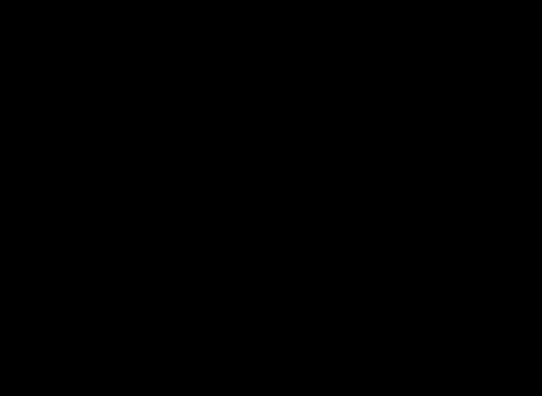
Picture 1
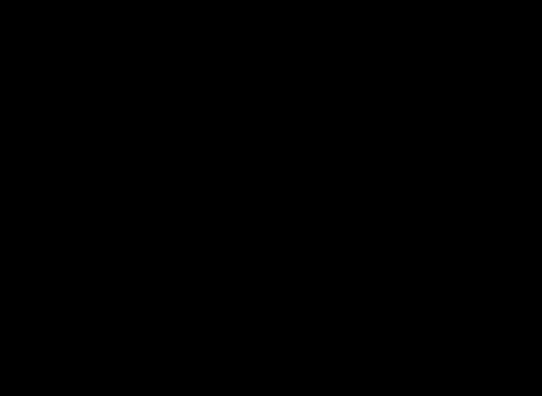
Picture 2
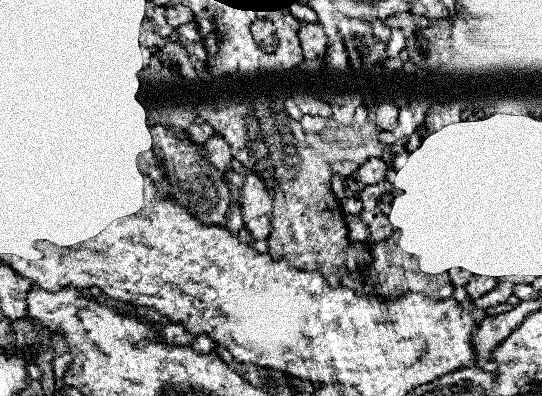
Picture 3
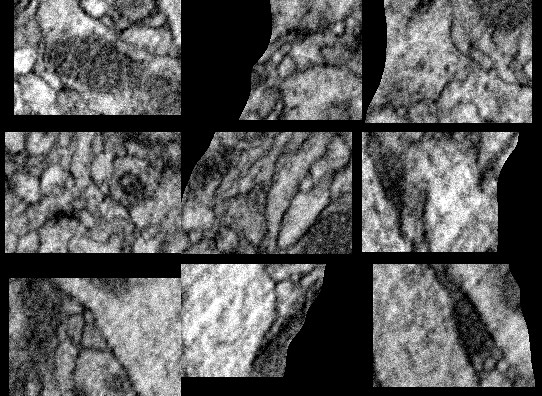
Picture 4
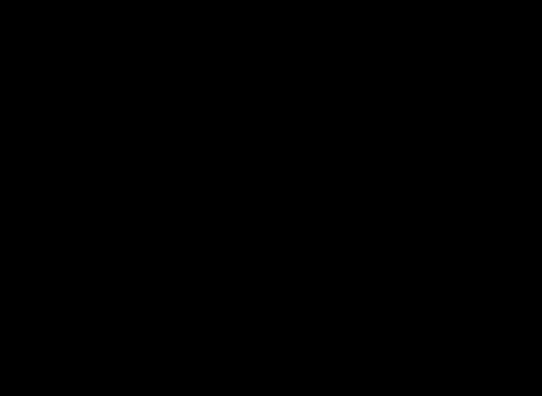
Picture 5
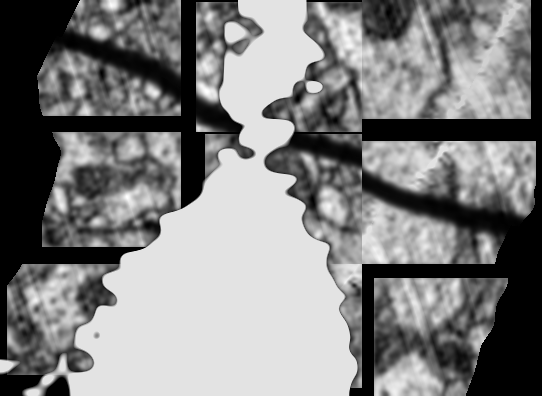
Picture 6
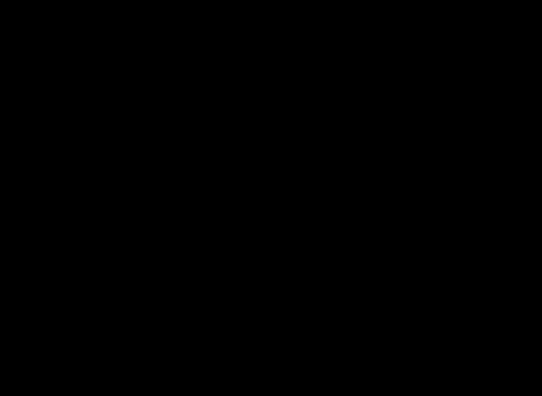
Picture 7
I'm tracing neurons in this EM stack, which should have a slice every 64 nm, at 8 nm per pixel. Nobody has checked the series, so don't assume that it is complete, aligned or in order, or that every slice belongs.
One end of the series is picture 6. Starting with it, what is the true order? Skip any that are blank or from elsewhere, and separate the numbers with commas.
6, 3, 4

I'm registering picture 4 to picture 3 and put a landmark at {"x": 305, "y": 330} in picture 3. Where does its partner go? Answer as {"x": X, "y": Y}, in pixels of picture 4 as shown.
{"x": 425, "y": 364}

